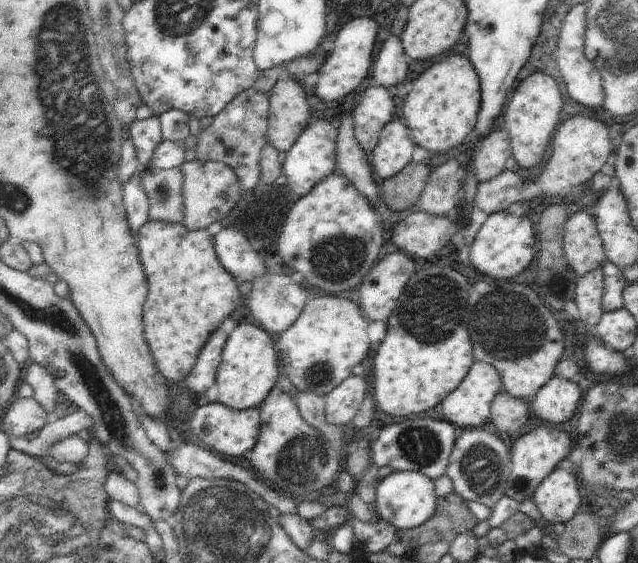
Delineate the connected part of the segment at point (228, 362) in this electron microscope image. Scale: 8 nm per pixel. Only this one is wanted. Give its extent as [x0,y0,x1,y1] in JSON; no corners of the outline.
[215,324,278,411]

